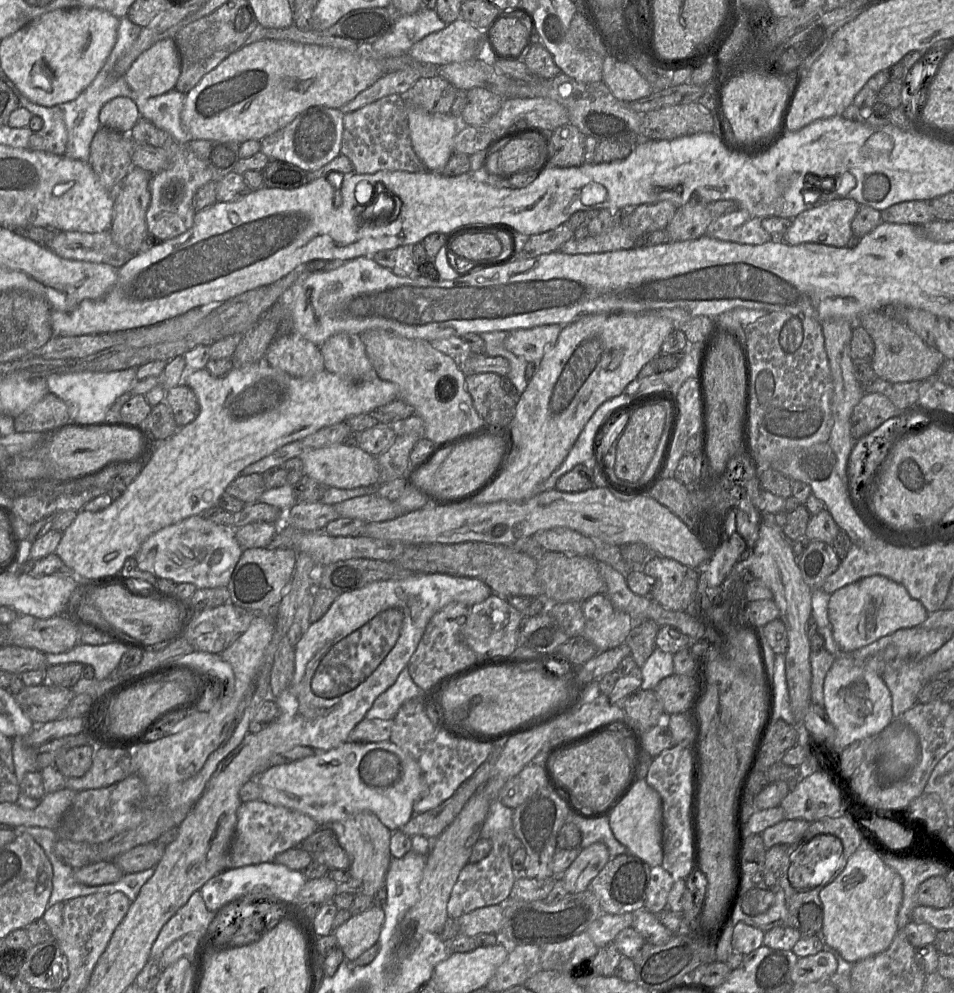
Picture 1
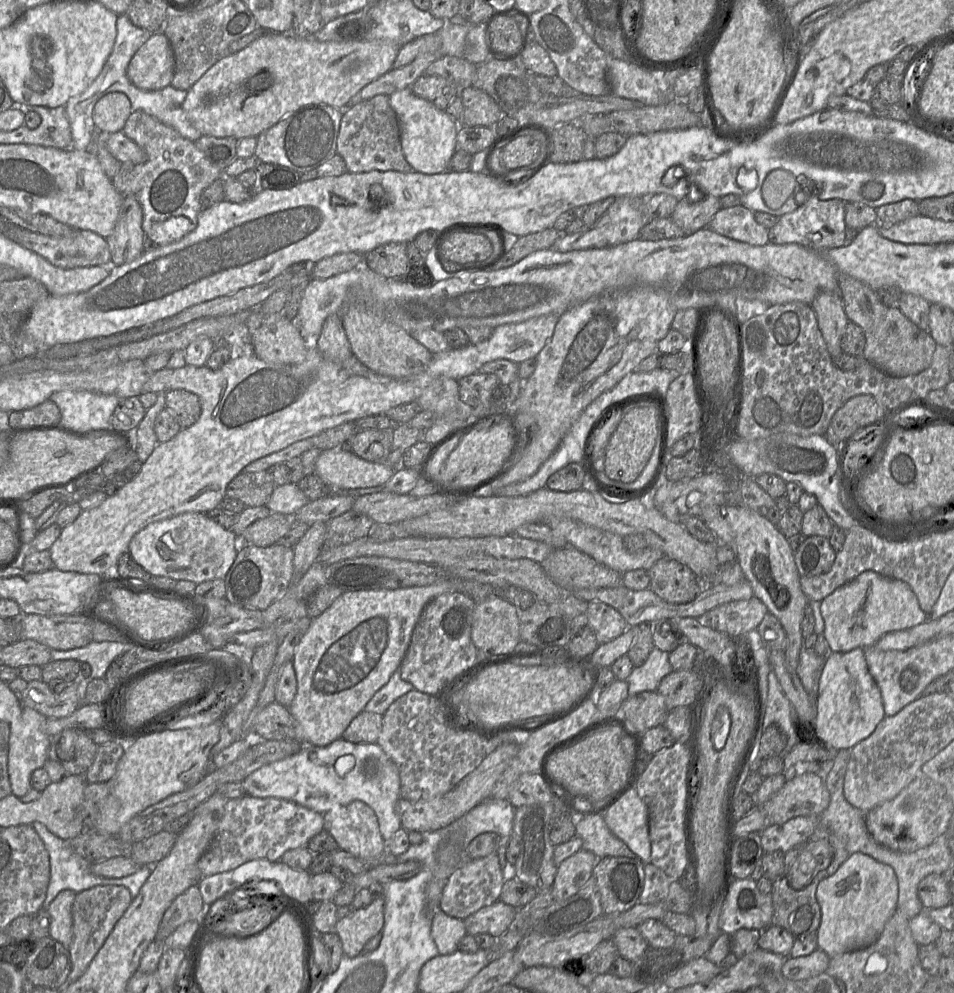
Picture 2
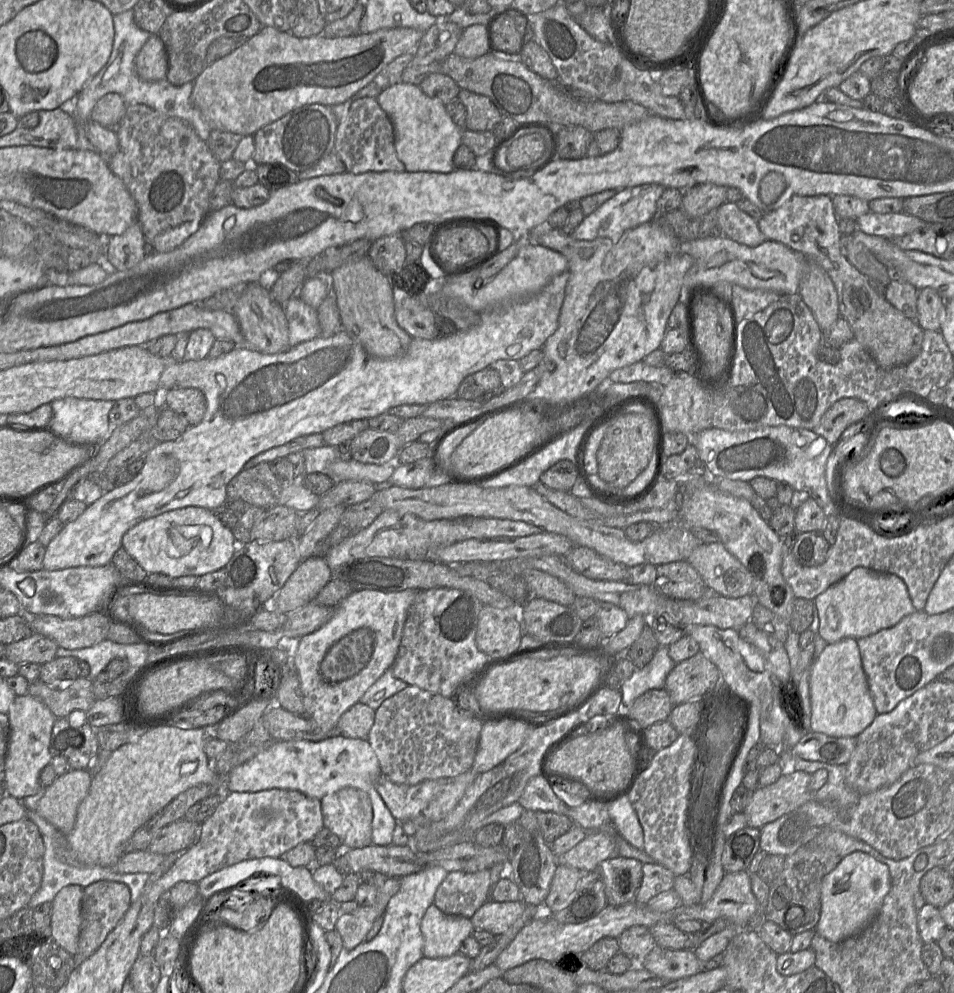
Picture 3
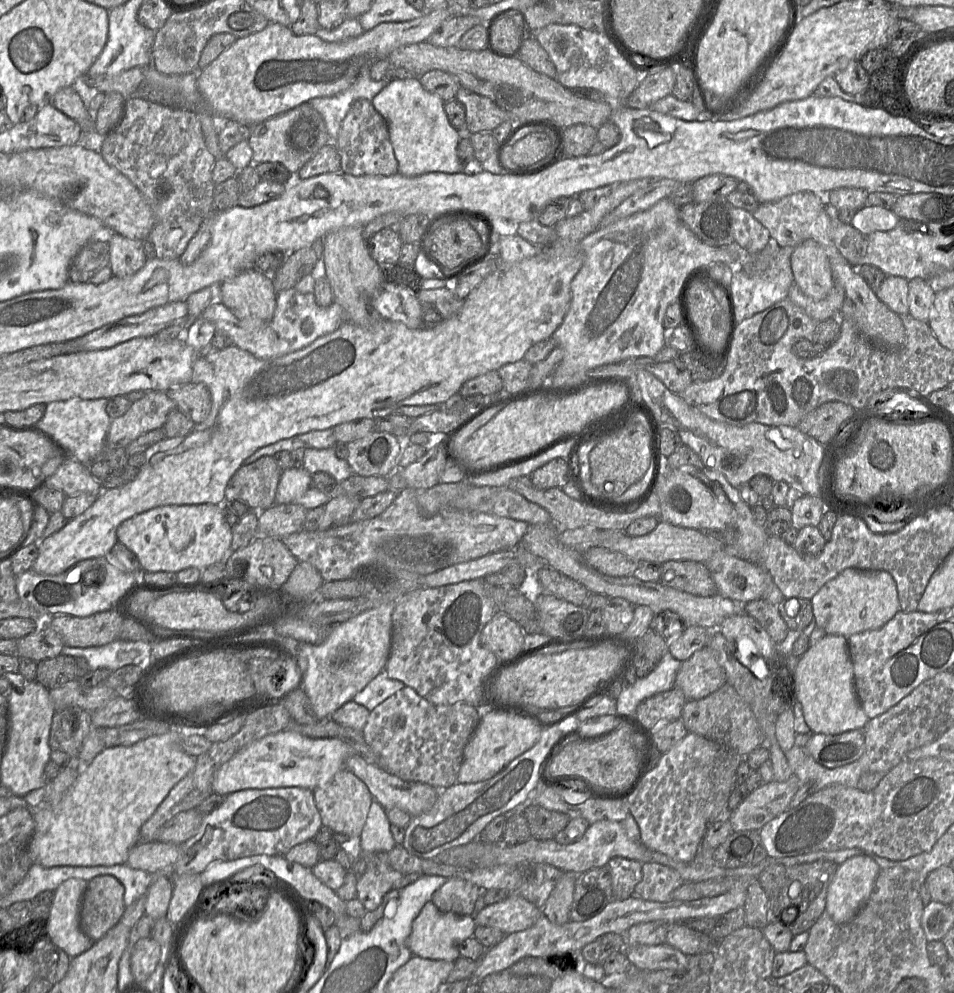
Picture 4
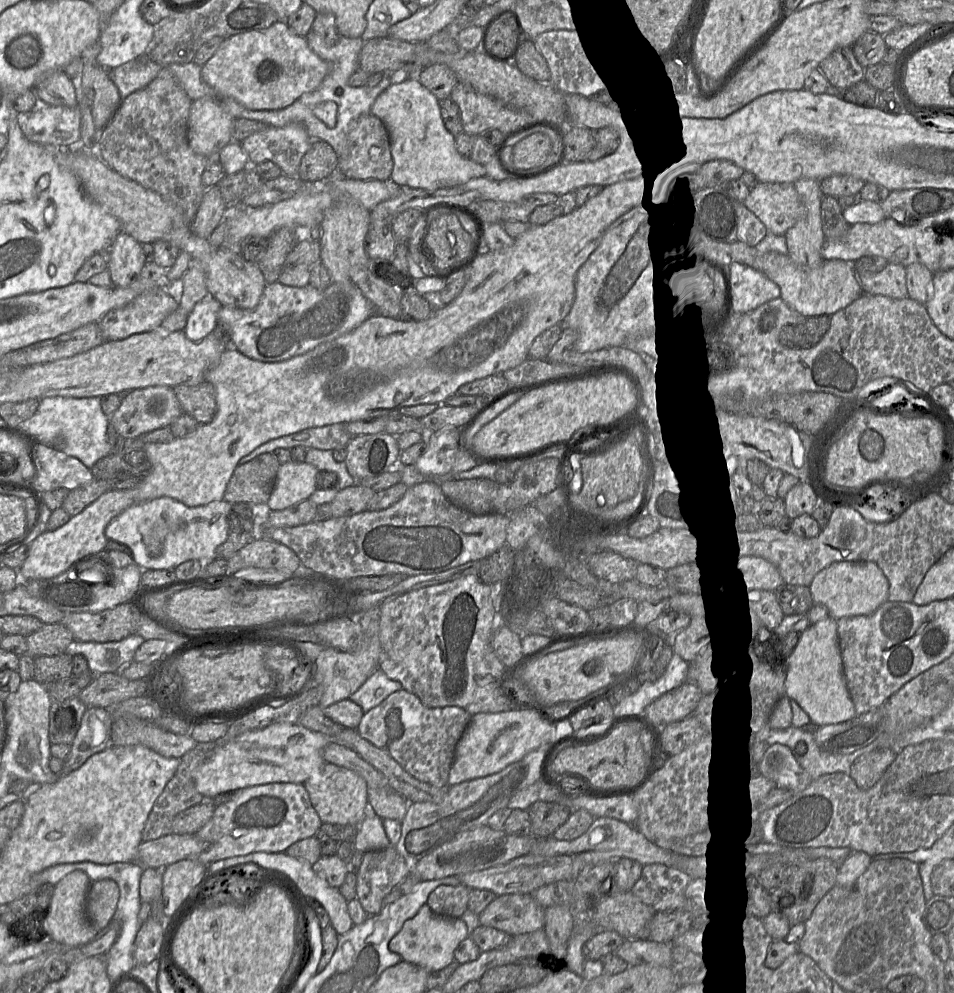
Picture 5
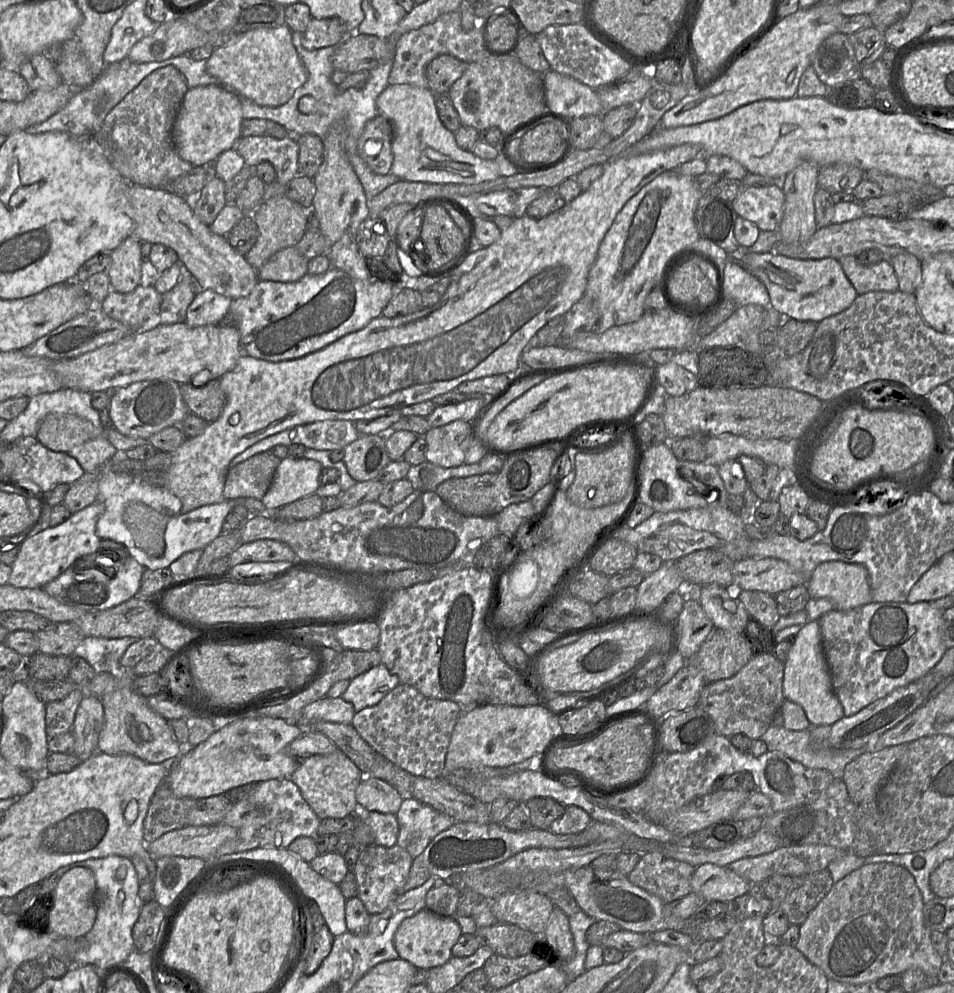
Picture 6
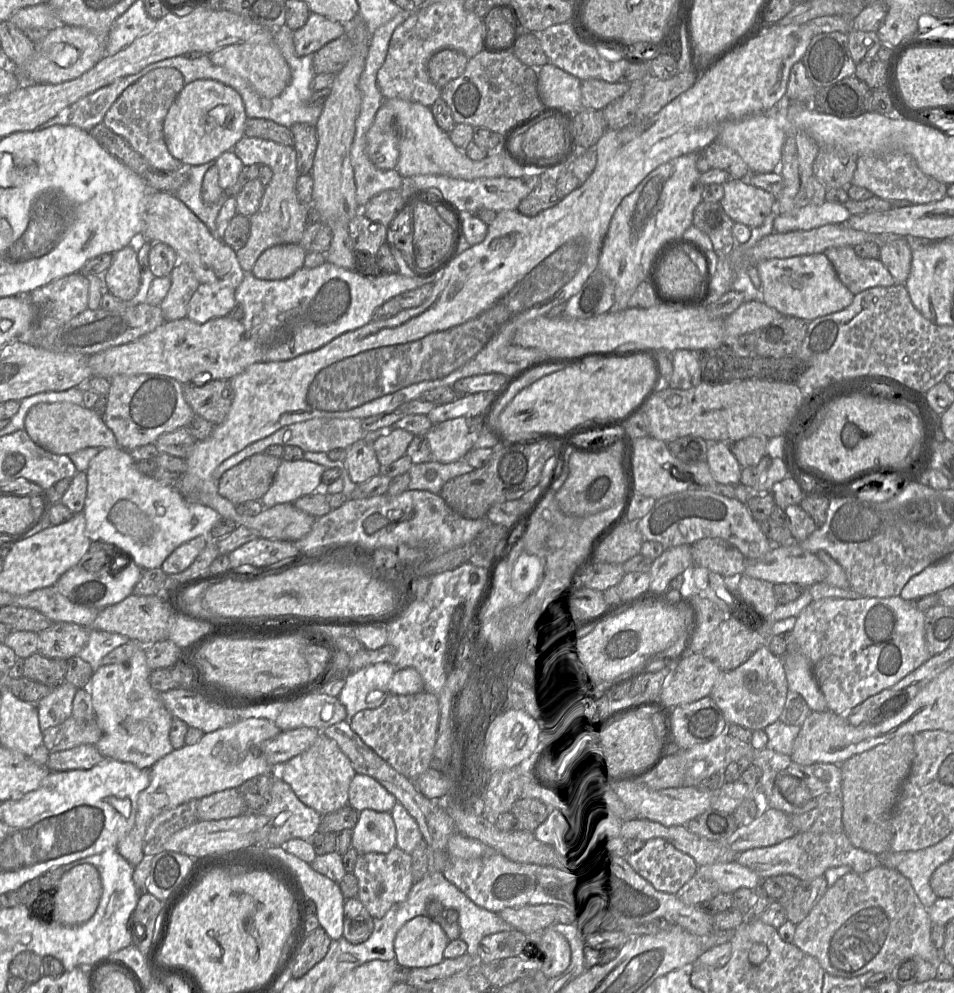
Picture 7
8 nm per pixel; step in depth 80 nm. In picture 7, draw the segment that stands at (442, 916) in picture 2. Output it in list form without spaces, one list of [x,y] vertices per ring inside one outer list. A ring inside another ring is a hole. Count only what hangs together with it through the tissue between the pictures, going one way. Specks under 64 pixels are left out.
[[[416,916],[396,934],[395,961],[405,969],[431,967],[443,961],[449,941],[442,927],[432,918]]]

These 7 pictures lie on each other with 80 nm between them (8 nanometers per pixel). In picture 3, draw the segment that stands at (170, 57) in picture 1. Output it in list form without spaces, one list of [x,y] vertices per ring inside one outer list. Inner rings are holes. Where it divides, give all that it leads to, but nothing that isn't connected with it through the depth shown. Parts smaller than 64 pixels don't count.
[[[151,35],[135,58],[135,69],[142,80],[164,80],[168,71],[165,45],[159,35]]]

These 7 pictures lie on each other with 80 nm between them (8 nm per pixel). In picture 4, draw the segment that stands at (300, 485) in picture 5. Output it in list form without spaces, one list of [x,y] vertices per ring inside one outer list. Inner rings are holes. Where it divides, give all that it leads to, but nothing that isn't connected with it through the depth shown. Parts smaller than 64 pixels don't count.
[[[304,468],[283,470],[275,496],[275,504],[295,503],[312,486],[312,475]]]

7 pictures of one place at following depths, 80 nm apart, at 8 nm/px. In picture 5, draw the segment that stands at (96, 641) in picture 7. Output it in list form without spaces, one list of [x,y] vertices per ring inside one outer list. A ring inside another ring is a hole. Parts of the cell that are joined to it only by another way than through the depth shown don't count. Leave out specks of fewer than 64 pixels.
[[[138,634],[130,635],[121,641],[104,643],[74,640],[65,654],[84,656],[94,674],[117,673],[133,661],[135,652],[144,641]]]

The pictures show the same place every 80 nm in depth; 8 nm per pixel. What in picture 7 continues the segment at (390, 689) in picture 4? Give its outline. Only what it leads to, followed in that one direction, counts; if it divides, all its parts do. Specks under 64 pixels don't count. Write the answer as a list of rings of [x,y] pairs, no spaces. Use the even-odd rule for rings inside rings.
[[[380,662],[369,665],[345,677],[345,685],[338,699],[347,711],[346,722],[359,711],[380,707],[389,696],[389,682],[395,672],[391,663]],[[369,693],[375,693],[375,699],[368,701]]]

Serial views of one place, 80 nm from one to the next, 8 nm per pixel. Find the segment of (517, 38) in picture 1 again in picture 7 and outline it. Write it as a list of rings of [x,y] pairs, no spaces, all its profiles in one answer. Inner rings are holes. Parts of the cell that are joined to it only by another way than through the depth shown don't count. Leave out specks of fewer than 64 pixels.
[[[494,6],[483,19],[485,25],[485,48],[492,51],[510,50],[518,38],[518,20],[506,8]]]

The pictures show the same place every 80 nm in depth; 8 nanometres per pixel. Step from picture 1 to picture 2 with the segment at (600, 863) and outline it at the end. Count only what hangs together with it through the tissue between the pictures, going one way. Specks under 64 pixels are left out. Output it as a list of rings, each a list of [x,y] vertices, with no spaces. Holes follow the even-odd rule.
[[[581,849],[558,865],[552,893],[554,901],[562,901],[576,894],[591,878],[602,858]]]

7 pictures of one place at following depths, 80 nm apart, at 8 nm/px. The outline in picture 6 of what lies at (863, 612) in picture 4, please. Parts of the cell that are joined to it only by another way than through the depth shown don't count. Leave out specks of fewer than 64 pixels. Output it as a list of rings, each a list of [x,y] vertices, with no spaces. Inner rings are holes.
[[[823,562],[817,566],[806,586],[811,598],[829,599],[835,609],[842,611],[872,602],[868,571],[860,564]]]

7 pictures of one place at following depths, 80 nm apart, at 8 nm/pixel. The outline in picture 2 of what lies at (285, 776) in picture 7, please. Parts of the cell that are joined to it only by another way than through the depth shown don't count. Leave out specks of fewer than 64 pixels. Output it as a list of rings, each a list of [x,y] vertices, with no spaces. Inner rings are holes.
[[[356,800],[323,814],[324,829],[339,844],[339,848],[360,859],[374,859],[387,850],[387,843],[379,829],[378,818],[373,809],[365,802]]]

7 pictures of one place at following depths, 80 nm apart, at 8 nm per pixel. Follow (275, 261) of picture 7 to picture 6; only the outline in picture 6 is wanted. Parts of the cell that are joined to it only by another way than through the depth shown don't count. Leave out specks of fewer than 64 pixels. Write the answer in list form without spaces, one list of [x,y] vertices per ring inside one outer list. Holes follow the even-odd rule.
[[[295,246],[275,253],[258,271],[259,280],[295,282],[308,273],[308,261]]]

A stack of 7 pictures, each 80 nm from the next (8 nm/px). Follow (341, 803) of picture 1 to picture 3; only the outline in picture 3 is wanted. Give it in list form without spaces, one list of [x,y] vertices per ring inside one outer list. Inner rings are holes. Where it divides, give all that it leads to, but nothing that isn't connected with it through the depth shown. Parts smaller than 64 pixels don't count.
[[[335,735],[320,741],[270,741],[264,750],[228,774],[225,787],[228,792],[296,790],[319,800],[346,787],[360,789],[369,795],[372,803],[372,844],[385,847],[392,845],[393,831],[398,821],[376,790],[381,775],[379,760],[367,739]]]

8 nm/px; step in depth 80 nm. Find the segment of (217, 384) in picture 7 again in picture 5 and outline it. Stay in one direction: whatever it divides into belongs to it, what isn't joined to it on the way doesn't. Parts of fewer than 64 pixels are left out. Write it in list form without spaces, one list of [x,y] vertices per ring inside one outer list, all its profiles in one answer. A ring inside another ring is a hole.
[[[204,381],[196,386],[178,385],[173,388],[184,413],[191,415],[199,424],[211,422],[217,413],[216,390],[212,383]]]

